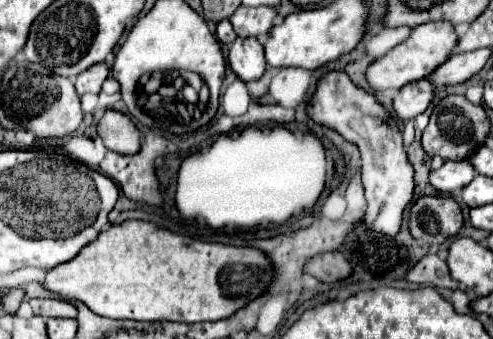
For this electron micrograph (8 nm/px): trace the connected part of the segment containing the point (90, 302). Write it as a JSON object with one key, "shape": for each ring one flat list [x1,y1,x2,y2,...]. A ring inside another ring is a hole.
{"shape":[[126,220,116,226,108,226,98,238,86,244,76,258,54,266,40,282,46,290,56,292,64,300,80,300,94,314,106,318,130,318,130,320,170,320,170,322,212,322,232,316,238,308,254,300,264,292,272,280,272,266,268,258,256,248,238,248,226,244,212,244,178,236,158,228,152,222]]}

